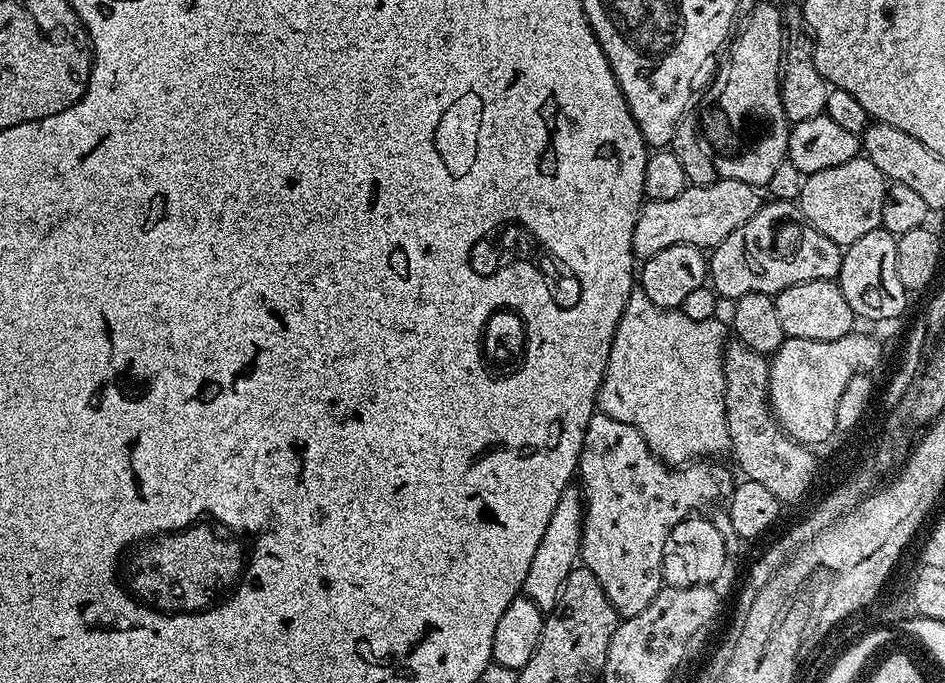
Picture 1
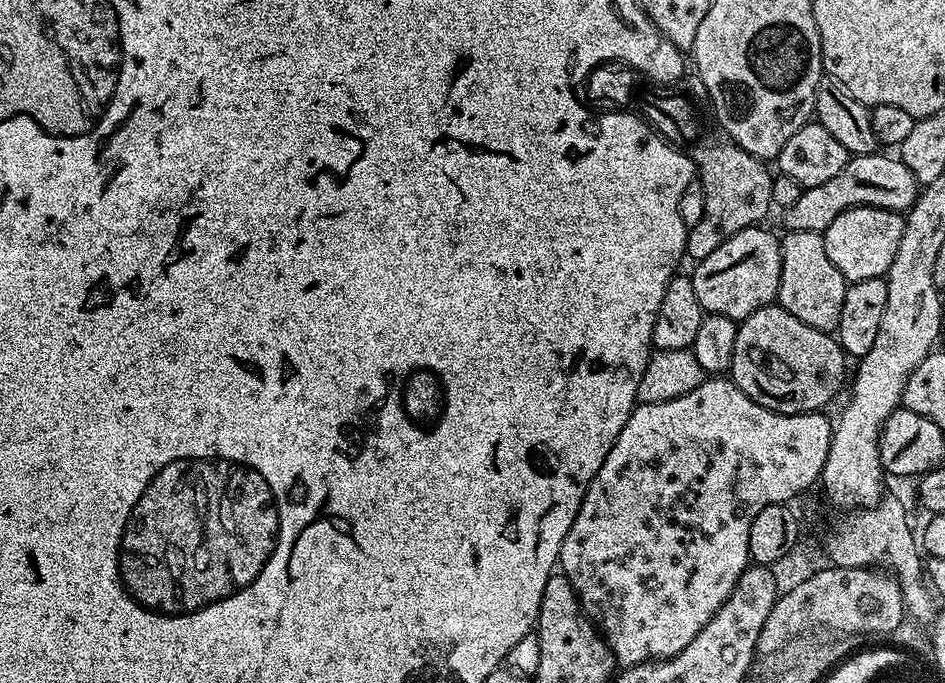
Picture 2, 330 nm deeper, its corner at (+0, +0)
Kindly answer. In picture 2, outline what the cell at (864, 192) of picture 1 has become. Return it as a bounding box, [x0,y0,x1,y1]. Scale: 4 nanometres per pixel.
[822,206,904,282]

